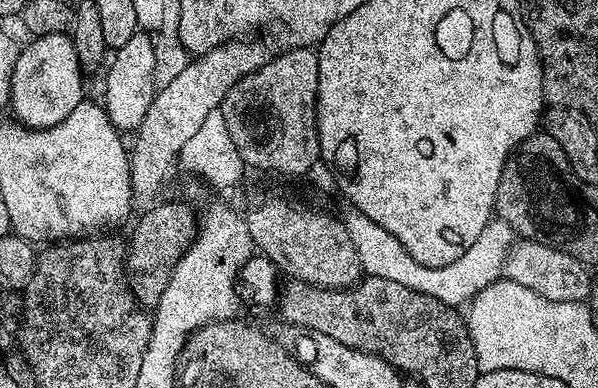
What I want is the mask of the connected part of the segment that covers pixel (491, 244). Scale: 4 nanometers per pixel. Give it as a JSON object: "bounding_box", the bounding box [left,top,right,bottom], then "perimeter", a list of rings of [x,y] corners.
{"bounding_box":[340,207,516,306],"perimeter":[[[355,207],[349,211],[346,217],[341,217],[340,223],[346,227],[346,236],[358,251],[358,260],[366,276],[388,278],[400,286],[423,292],[451,306],[465,305],[473,300],[477,292],[484,290],[484,286],[492,286],[492,282],[503,279],[506,259],[516,240],[516,233],[509,225],[491,218],[484,230],[480,230],[480,238],[476,238],[476,242],[472,242],[472,246],[468,246],[468,250],[464,250],[456,259],[449,260],[447,264],[419,263],[392,233],[384,230],[384,226],[377,224],[371,216],[365,216]]]}

